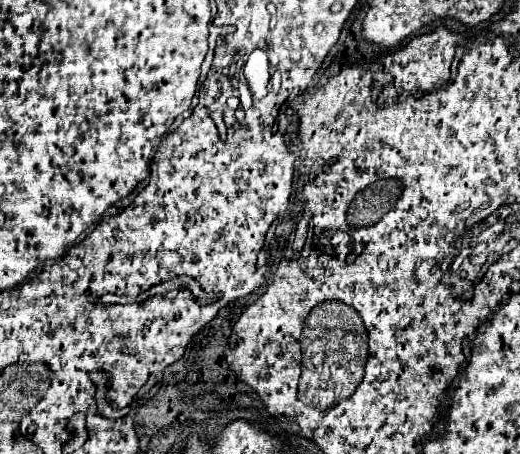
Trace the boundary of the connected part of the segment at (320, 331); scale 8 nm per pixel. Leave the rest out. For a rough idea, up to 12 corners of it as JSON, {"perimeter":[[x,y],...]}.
{"perimeter":[[341,301],[301,334],[299,402],[345,402],[365,374],[365,330]]}

